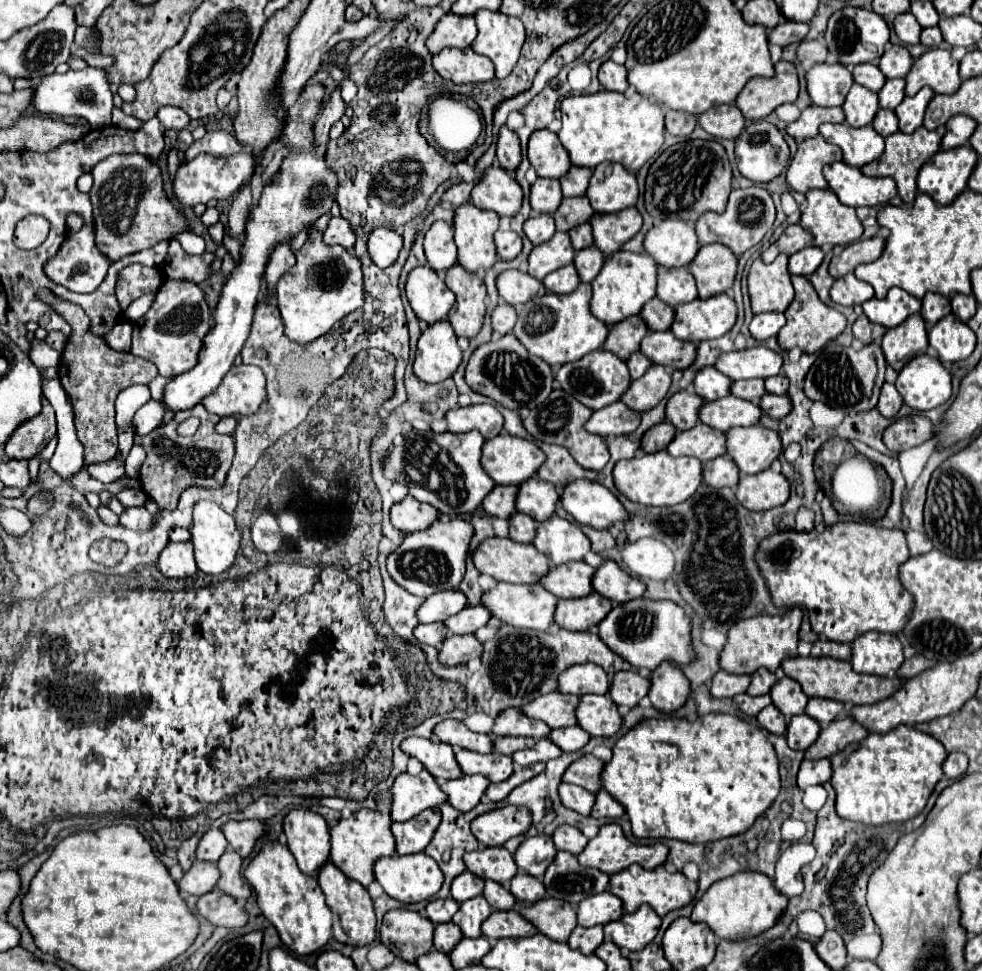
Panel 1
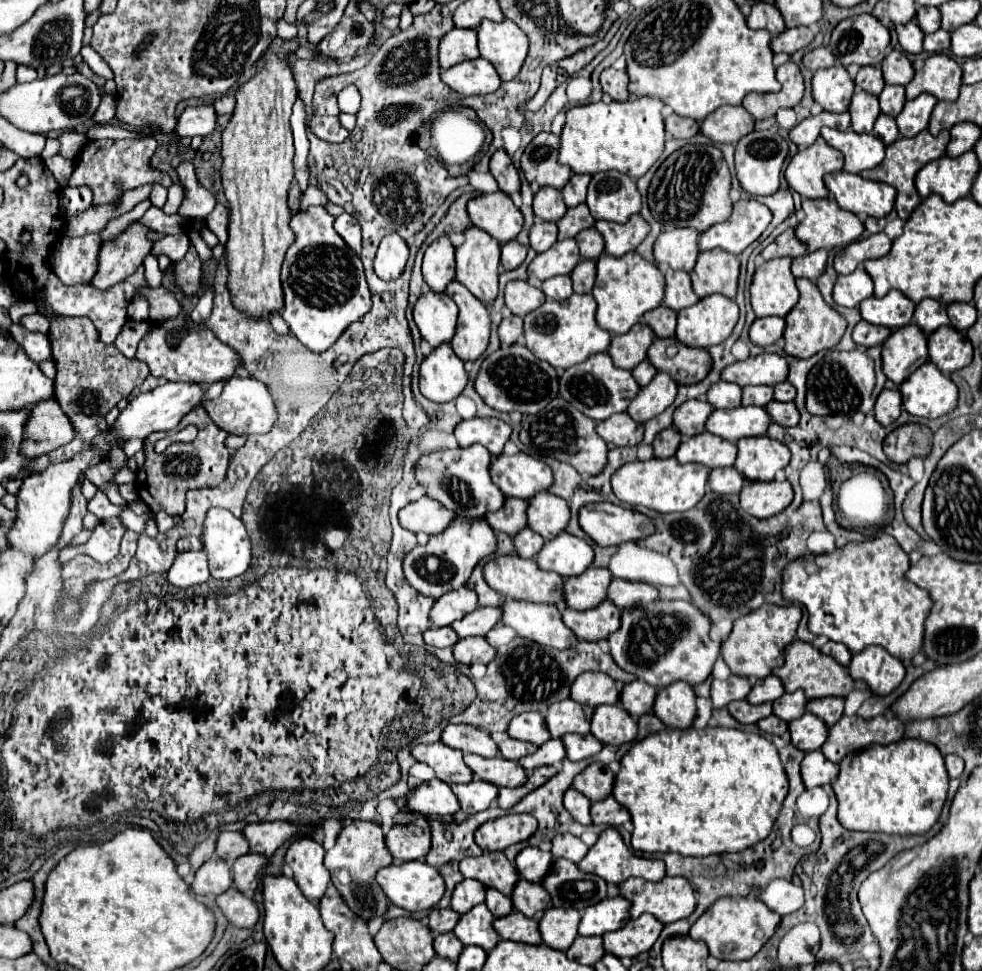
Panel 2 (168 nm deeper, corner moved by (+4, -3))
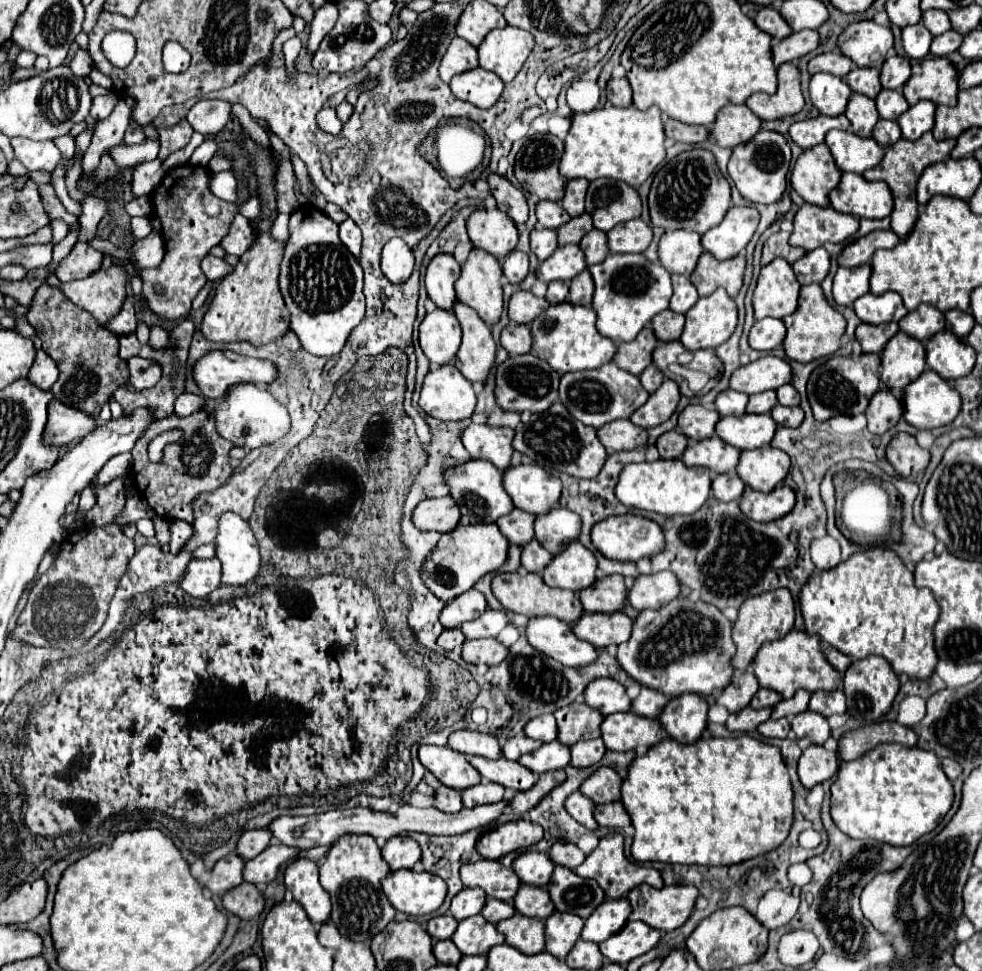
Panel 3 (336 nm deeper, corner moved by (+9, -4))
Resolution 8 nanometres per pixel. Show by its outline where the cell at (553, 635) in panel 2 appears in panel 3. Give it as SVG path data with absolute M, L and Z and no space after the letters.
M553 616L531 618L527 624L527 638L537 650L569 668L583 668L597 660L595 646L579 640L569 624Z

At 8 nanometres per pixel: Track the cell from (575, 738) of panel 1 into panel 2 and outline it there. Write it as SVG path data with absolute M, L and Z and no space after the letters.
M568 733L562 737L562 743L566 747L566 757L570 761L580 761L586 757L596 755L602 749L602 743L596 741L594 735L578 735L578 733Z

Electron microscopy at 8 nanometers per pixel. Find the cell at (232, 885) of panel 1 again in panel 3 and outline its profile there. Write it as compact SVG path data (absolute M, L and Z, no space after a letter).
M271 844L271 848L267 848L267 852L261 852L259 856L255 856L253 860L249 860L245 864L243 870L243 878L245 882L251 884L263 884L263 882L271 882L279 868L291 860L295 860L299 856L299 848L291 848L285 844Z

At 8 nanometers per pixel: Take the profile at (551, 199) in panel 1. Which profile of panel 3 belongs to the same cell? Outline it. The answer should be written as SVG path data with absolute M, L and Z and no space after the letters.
M543 200L537 204L537 220L541 226L557 230L559 226L567 224L571 220L571 216L563 210L563 206L559 202L551 202L551 200Z

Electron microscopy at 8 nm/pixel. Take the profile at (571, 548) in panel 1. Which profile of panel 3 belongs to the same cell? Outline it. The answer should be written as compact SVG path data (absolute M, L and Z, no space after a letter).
M581 542L569 544L565 552L553 558L543 572L543 580L551 588L563 588L581 592L595 584L597 580L597 560L591 550L587 550Z

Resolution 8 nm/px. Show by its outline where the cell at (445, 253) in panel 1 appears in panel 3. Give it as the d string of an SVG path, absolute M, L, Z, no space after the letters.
M437 254L427 266L425 286L427 286L429 298L435 302L437 308L453 310L457 300L453 284L457 282L459 274L461 274L461 266L451 254Z

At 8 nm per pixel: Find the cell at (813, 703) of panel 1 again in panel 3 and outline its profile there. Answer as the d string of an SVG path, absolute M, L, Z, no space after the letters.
M843 688L825 692L825 690L817 690L811 694L811 702L809 702L809 710L819 712L823 716L831 716L831 714L843 714L845 712L845 694Z

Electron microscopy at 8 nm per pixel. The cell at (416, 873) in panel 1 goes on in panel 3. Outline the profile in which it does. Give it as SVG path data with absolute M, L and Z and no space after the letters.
M425 870L391 872L383 880L383 890L391 904L409 916L427 916L435 912L447 896L445 880Z

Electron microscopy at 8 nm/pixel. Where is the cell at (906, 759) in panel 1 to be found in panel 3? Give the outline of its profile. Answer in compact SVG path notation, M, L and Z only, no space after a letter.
M881 744L865 756L843 762L831 786L831 818L851 838L871 838L891 846L909 846L931 832L953 806L951 780L943 776L933 752Z

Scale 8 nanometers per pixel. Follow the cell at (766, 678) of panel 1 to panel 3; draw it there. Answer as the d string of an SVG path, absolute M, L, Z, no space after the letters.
M759 688L759 692L753 696L751 700L751 708L759 710L759 708L773 708L773 704L777 704L781 700L781 696L773 690L767 690L767 688Z

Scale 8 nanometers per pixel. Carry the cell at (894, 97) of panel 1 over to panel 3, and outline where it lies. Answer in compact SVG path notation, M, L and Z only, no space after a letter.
M881 90L875 102L877 102L879 116L885 120L897 120L909 108L901 90Z

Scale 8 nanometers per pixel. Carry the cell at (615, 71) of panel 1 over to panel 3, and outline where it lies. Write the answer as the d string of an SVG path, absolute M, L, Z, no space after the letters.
M613 78L607 84L607 100L613 106L631 106L631 86L627 78Z

